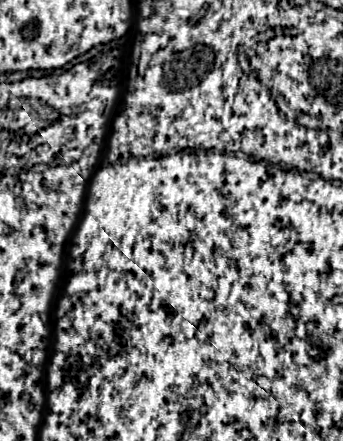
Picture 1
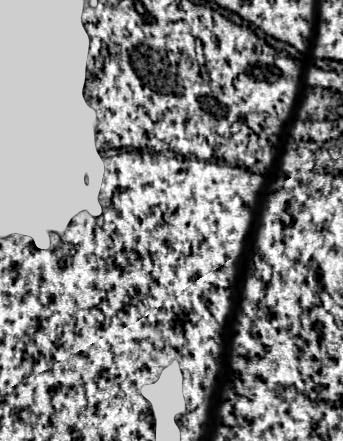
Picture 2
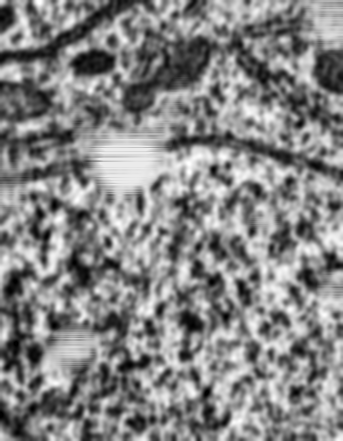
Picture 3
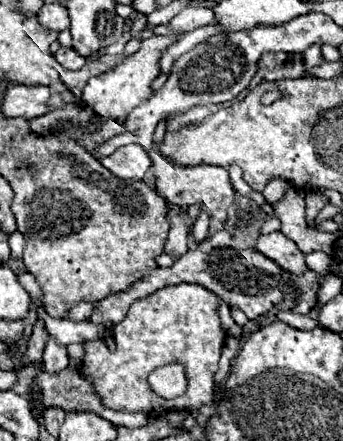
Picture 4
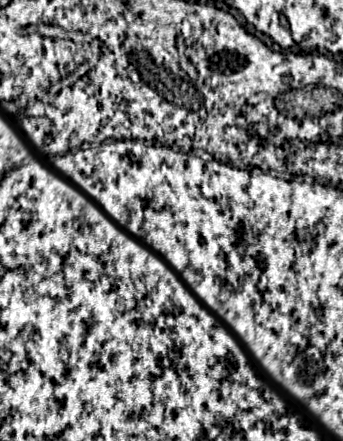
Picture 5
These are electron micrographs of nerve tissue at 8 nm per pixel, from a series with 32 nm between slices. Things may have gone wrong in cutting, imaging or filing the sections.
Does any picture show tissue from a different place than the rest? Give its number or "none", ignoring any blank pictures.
4

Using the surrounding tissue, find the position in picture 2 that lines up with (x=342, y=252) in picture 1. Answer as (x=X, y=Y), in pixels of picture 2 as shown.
(x=0, y=251)

